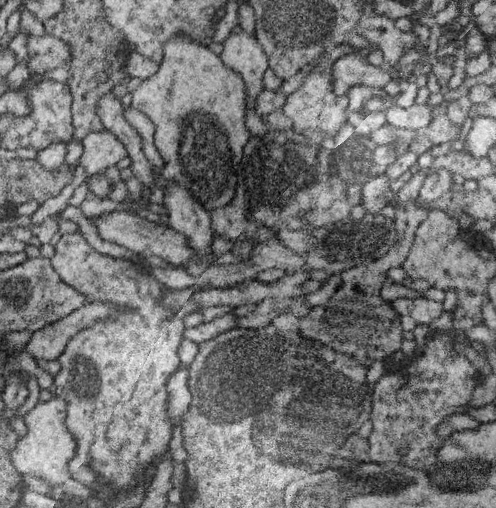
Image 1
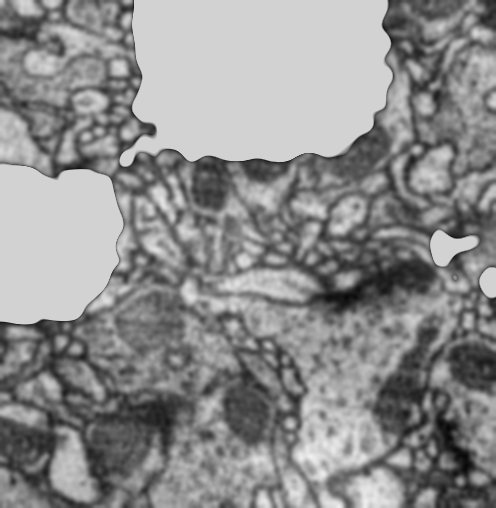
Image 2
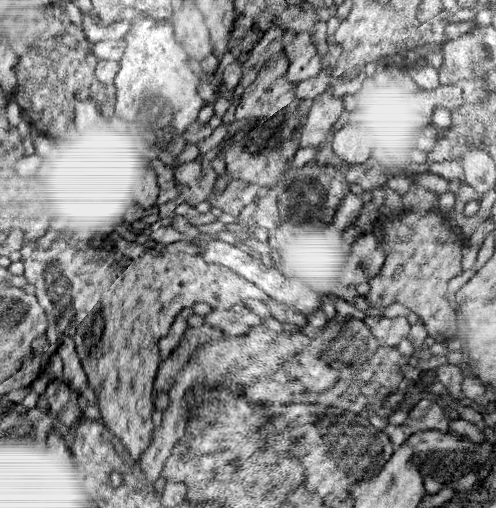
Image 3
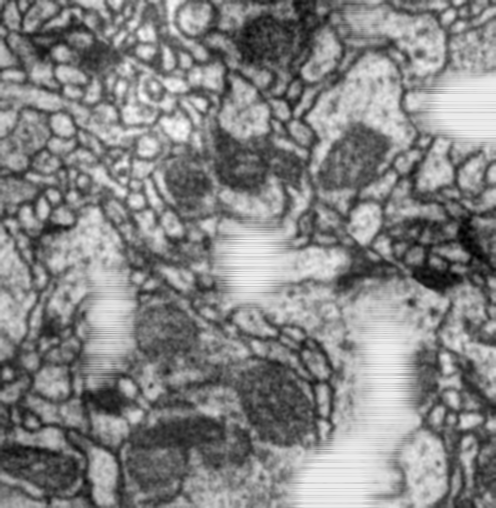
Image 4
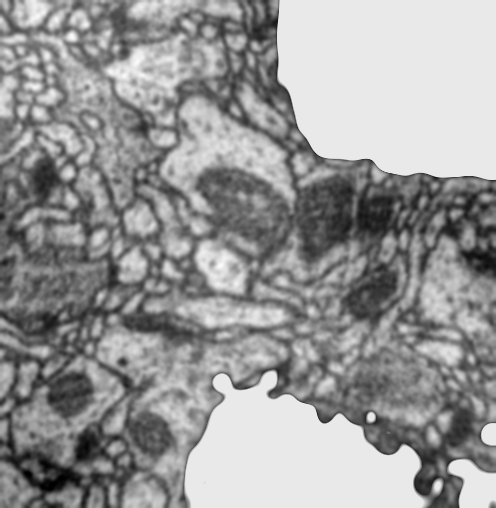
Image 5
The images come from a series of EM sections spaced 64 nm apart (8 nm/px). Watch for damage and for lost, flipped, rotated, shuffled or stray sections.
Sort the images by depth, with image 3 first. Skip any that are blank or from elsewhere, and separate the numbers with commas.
3, 2, 4, 5, 1

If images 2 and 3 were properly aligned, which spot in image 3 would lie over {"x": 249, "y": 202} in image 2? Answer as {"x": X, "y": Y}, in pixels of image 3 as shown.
{"x": 258, "y": 191}

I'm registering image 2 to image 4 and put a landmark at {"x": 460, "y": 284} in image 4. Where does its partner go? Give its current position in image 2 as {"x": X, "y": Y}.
{"x": 430, "y": 293}

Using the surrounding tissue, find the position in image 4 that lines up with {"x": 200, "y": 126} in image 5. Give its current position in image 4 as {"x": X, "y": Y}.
{"x": 378, "y": 91}

